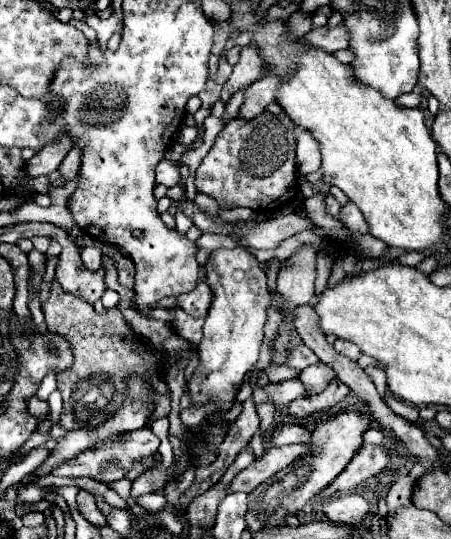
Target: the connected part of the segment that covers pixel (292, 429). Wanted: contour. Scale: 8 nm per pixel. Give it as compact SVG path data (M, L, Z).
M291 424L291 426L281 426L273 432L271 446L285 446L285 444L295 444L295 442L309 442L313 440L313 432L307 430L305 426Z

